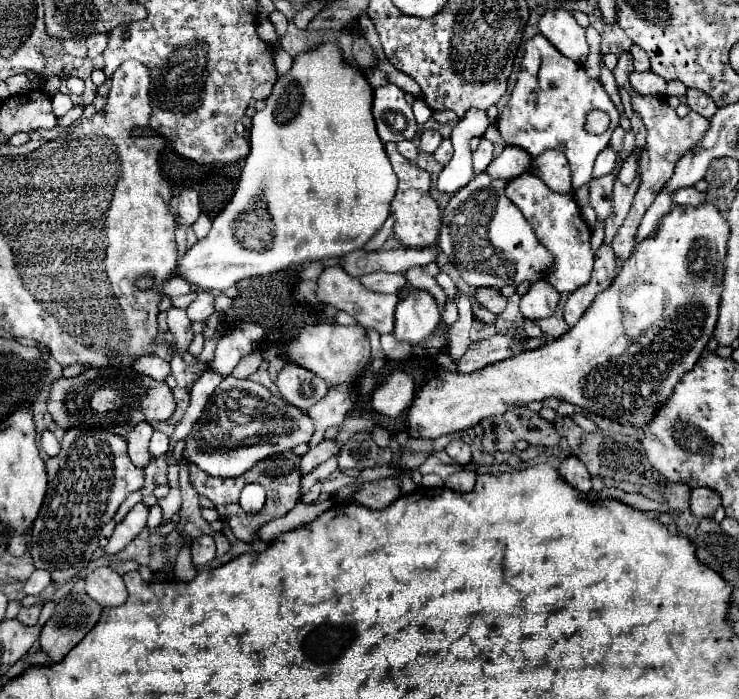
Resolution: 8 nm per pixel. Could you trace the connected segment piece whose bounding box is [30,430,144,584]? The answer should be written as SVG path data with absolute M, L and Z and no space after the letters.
M66 430L60 454L46 460L48 490L44 496L44 504L38 512L38 518L32 526L30 552L36 566L62 566L62 584L74 578L92 560L92 554L98 550L96 534L100 534L102 526L112 520L120 504L132 492L140 490L144 482L144 470L136 470L136 466L132 466L126 446L128 442L124 438L104 434L104 430Z

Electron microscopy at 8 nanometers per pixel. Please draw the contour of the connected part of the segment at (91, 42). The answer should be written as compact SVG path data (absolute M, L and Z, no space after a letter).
M92 34L88 40L86 40L86 46L88 46L88 58L96 58L104 52L106 48L106 42L108 42L108 36L106 34Z

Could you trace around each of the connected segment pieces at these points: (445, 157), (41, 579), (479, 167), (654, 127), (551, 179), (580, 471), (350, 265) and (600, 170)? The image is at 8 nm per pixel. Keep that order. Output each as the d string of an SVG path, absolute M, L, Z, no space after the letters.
M442 140L442 144L440 144L438 150L434 152L434 158L436 158L438 164L446 166L446 164L450 162L450 158L452 158L452 142L450 142L450 140Z
M34 570L34 574L24 582L26 594L40 594L48 586L48 572L46 570Z
M482 138L476 152L474 152L474 172L482 174L486 170L486 166L492 162L492 142Z
M634 94L632 96L632 108L642 116L644 124L646 124L646 148L642 152L640 158L640 188L632 200L632 208L622 224L622 228L618 230L616 238L614 238L614 252L618 260L626 260L632 252L632 234L636 234L636 226L640 224L644 212L648 210L648 206L654 202L656 194L666 186L666 182L672 178L676 162L682 158L682 154L686 154L688 150L692 150L708 132L710 128L710 120L696 114L696 112L688 112L686 118L678 118L676 112L668 106L666 98L660 96L642 96L642 94Z
M548 150L540 154L540 158L532 160L530 170L534 174L540 174L544 184L560 194L568 194L574 190L572 180L570 180L570 166L564 154L550 154Z
M574 456L564 458L562 464L558 466L558 472L562 474L564 482L570 484L572 488L576 488L576 490L580 490L580 492L584 492L584 494L588 494L588 492L592 490L590 474L588 474L586 466L584 466L578 458L574 458Z
M400 248L392 252L366 252L358 250L348 254L344 260L344 270L350 272L352 276L360 278L370 272L396 272L396 274L406 274L408 268L412 266L424 266L432 260L436 260L436 250L430 248Z
M608 146L608 148L604 148L604 150L598 154L598 158L596 158L596 162L594 162L592 178L596 178L596 176L604 176L604 174L610 174L614 164L616 164L616 152Z

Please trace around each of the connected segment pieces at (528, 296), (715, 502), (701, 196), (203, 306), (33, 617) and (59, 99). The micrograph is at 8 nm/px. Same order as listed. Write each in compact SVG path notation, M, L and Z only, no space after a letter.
M536 280L520 300L520 312L528 320L540 320L554 314L560 294L546 280Z
M694 488L690 496L690 510L696 518L712 518L720 506L720 496L708 488Z
M680 188L676 192L676 202L680 206L684 206L684 204L688 204L688 206L704 204L706 202L706 192L698 192L696 188Z
M200 290L196 300L188 306L188 318L194 322L194 320L200 320L204 322L212 312L214 312L214 294L212 292L206 292L206 290Z
M40 606L22 607L18 612L18 620L28 626L38 624L38 616L40 616Z
M62 92L54 94L54 96L52 96L52 108L54 108L54 114L56 114L58 118L64 116L64 114L72 108L70 96L68 96L68 94L62 94Z

